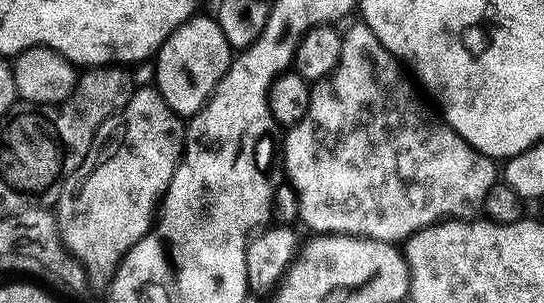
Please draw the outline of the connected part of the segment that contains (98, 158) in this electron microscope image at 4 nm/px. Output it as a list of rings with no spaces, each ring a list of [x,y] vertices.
[[[139,87],[119,112],[112,114],[102,123],[100,130],[96,130],[86,157],[69,172],[57,189],[58,233],[66,243],[66,248],[82,264],[86,279],[91,285],[105,285],[130,247],[140,242],[140,238],[144,238],[155,219],[156,205],[161,201],[166,187],[170,185],[170,179],[182,154],[183,121],[177,112],[170,109],[168,102],[164,102],[157,87],[149,87]]]

